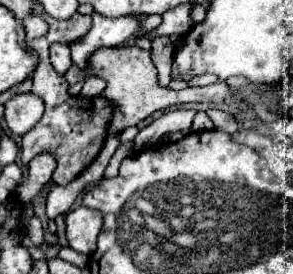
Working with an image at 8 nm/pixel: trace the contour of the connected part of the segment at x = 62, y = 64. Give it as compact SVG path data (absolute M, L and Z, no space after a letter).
M54 43L50 47L50 61L54 65L54 69L64 75L68 71L68 67L72 65L72 59L70 59L70 47L64 45L64 43Z

